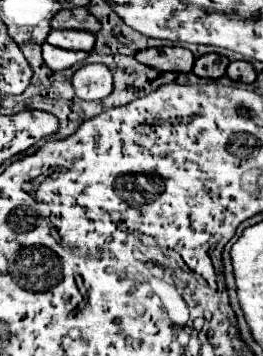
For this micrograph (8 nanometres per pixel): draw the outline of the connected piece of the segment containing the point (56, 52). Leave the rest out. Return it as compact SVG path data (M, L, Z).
M48 42L42 44L42 56L44 62L50 70L66 70L70 66L74 66L76 62L82 62L88 54L86 52L74 52L74 50L64 50L64 48L56 48Z

